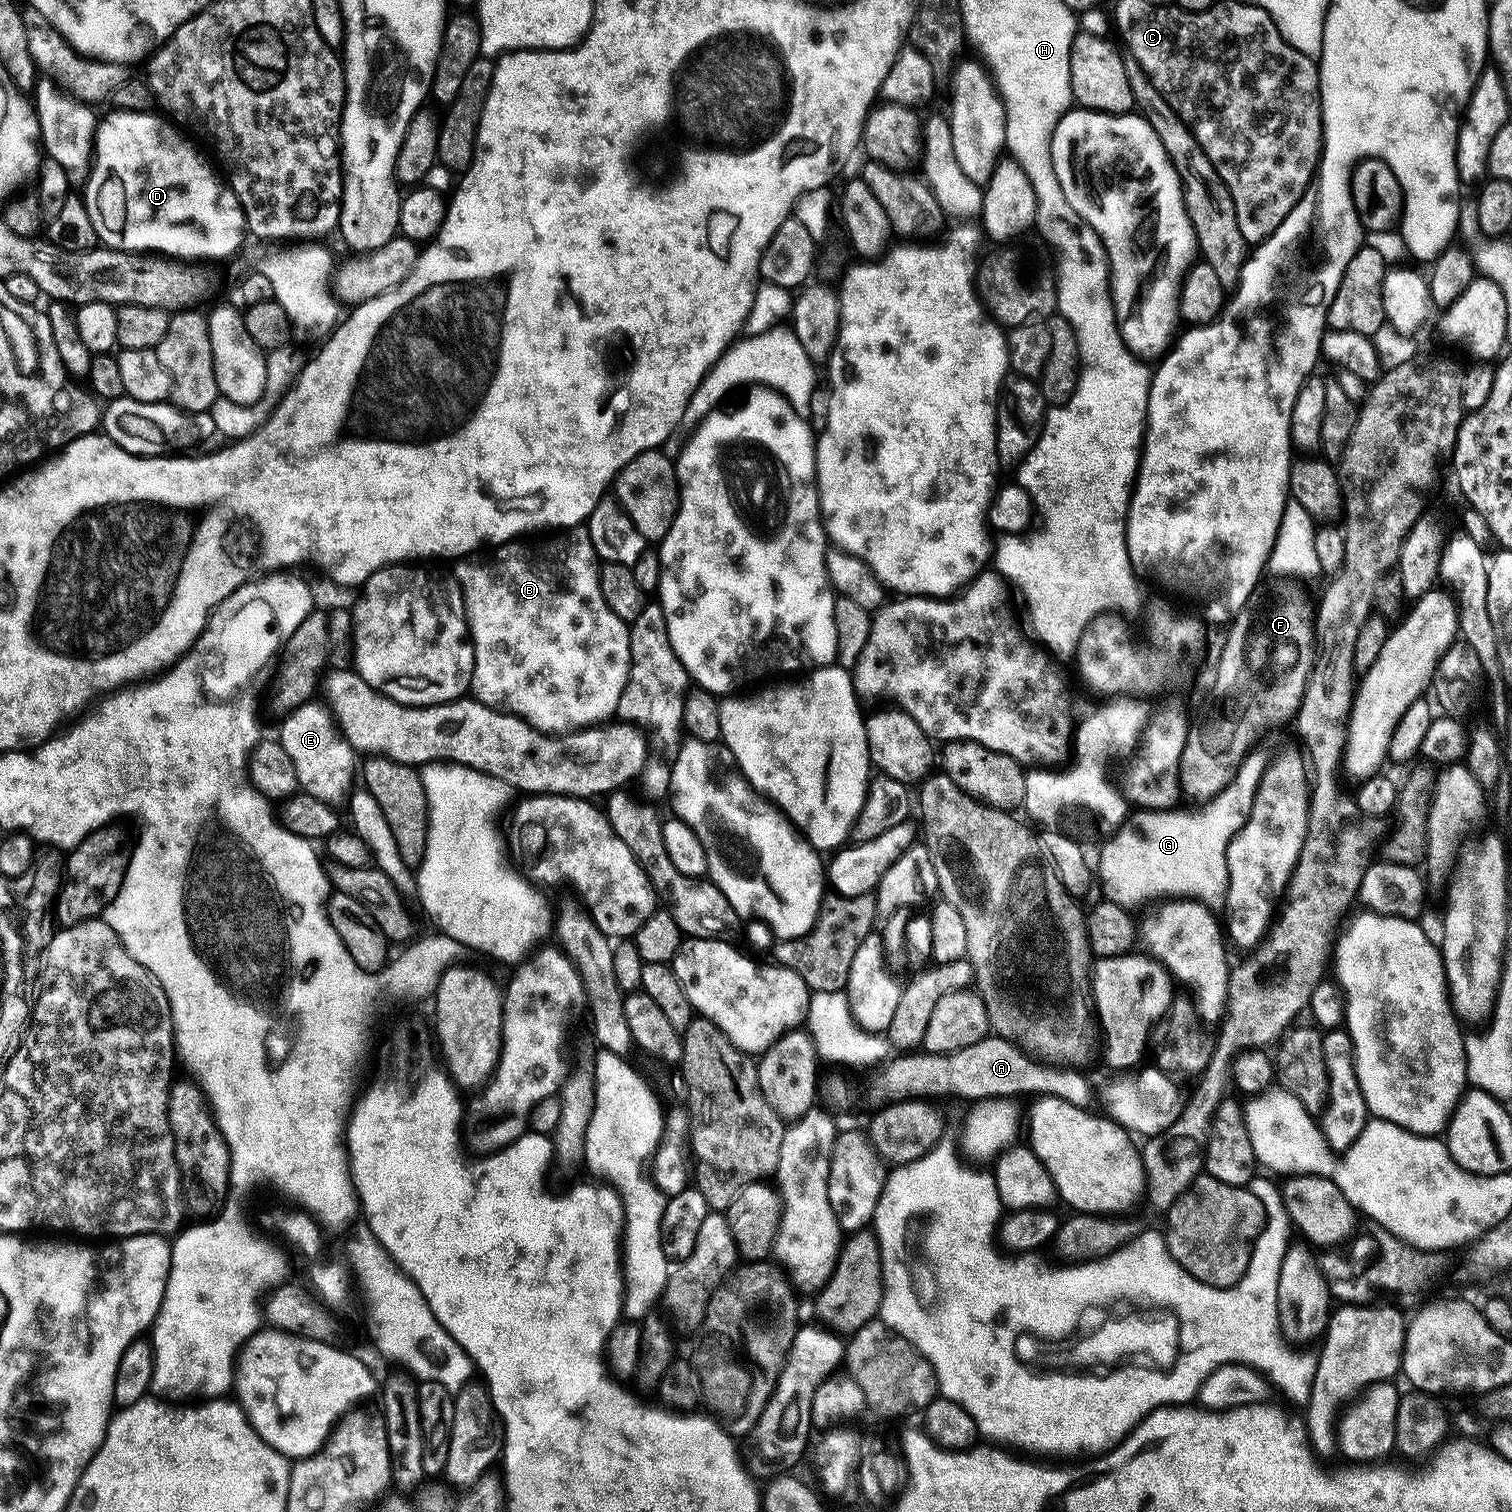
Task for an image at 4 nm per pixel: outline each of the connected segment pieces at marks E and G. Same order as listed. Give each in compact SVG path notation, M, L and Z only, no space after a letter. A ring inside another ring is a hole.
M309 702L301 705L300 708L294 709L288 715L283 717L284 725L280 728L278 741L289 754L294 770L297 771L297 782L303 791L309 796L318 798L323 804L339 805L349 795L350 789L353 787L352 775L358 772L358 753L355 748L351 748L347 740L341 734L339 728L336 727L335 719L327 707L323 703Z
M1258 746L1251 750L1239 766L1233 780L1220 791L1211 801L1195 810L1155 810L1137 809L1123 823L1120 834L1109 837L1098 862L1096 872L1099 878L1098 886L1106 891L1105 899L1127 908L1158 896L1168 898L1195 899L1208 906L1214 912L1223 911L1227 905L1228 896L1228 867L1225 852L1233 843L1238 830L1248 820L1253 800L1256 797L1257 786L1264 776L1272 760L1272 754L1265 746Z

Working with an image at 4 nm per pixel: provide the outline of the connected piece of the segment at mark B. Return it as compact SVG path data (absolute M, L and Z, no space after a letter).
M577 526L567 530L548 534L545 540L536 538L517 538L503 544L495 545L489 556L477 555L475 558L460 558L455 561L454 578L460 583L464 595L464 611L468 613L470 639L474 650L474 670L472 671L471 695L488 708L507 709L513 716L520 716L531 728L549 734L567 734L589 726L599 725L616 716L618 698L622 698L622 690L628 681L630 670L630 634L629 625L610 606L606 606L606 598L600 589L600 564L594 546L590 542L587 527Z

